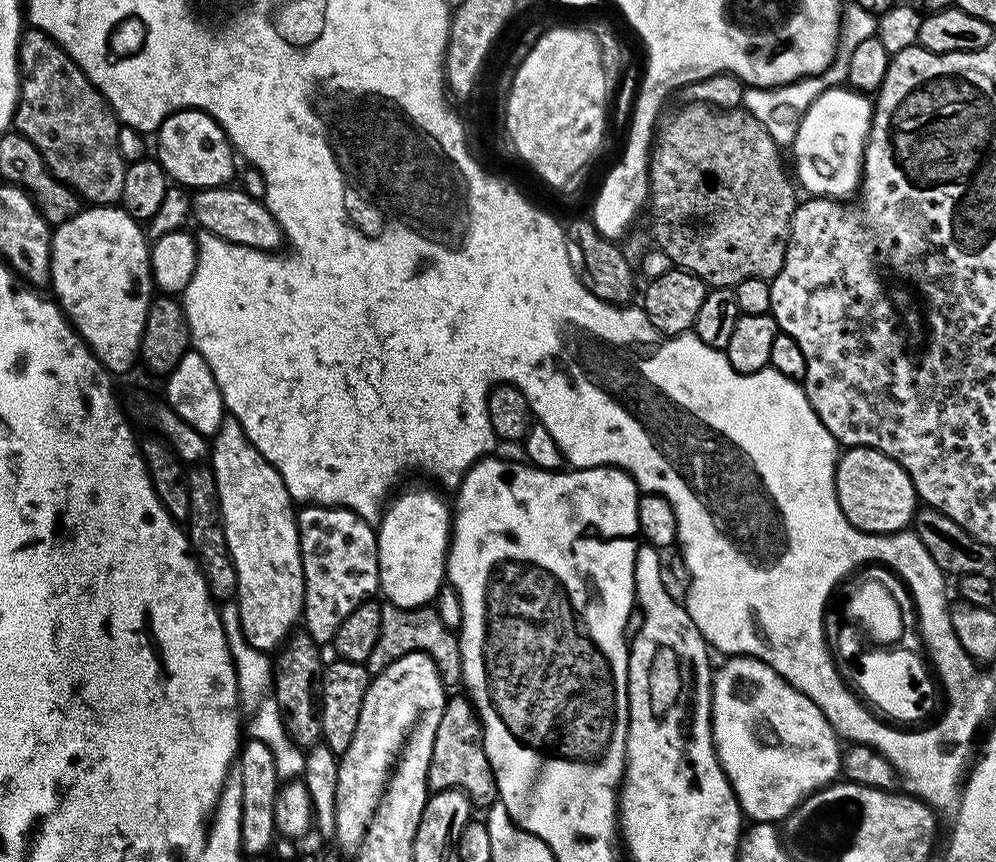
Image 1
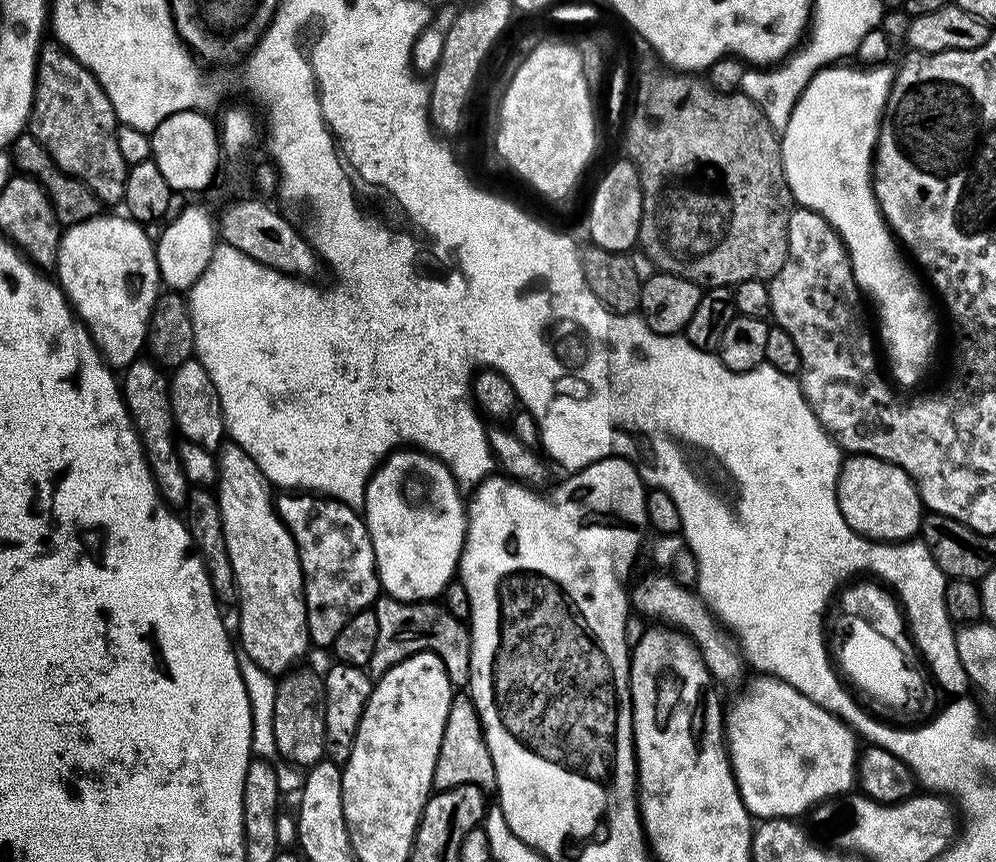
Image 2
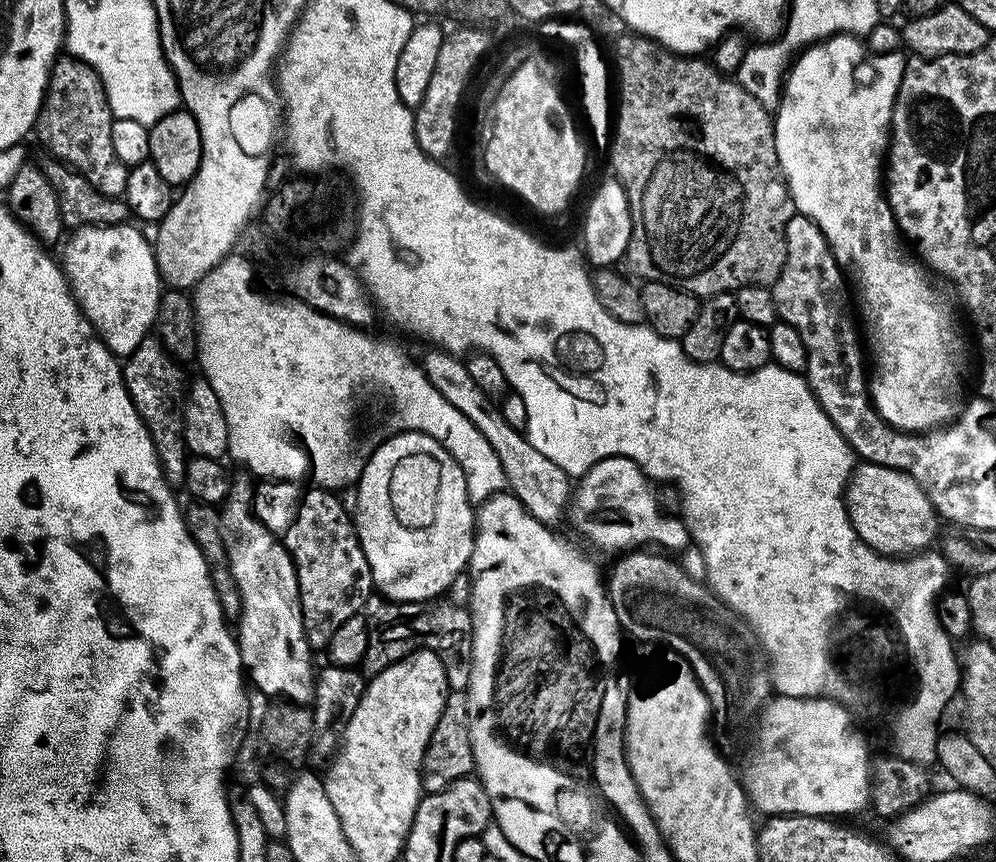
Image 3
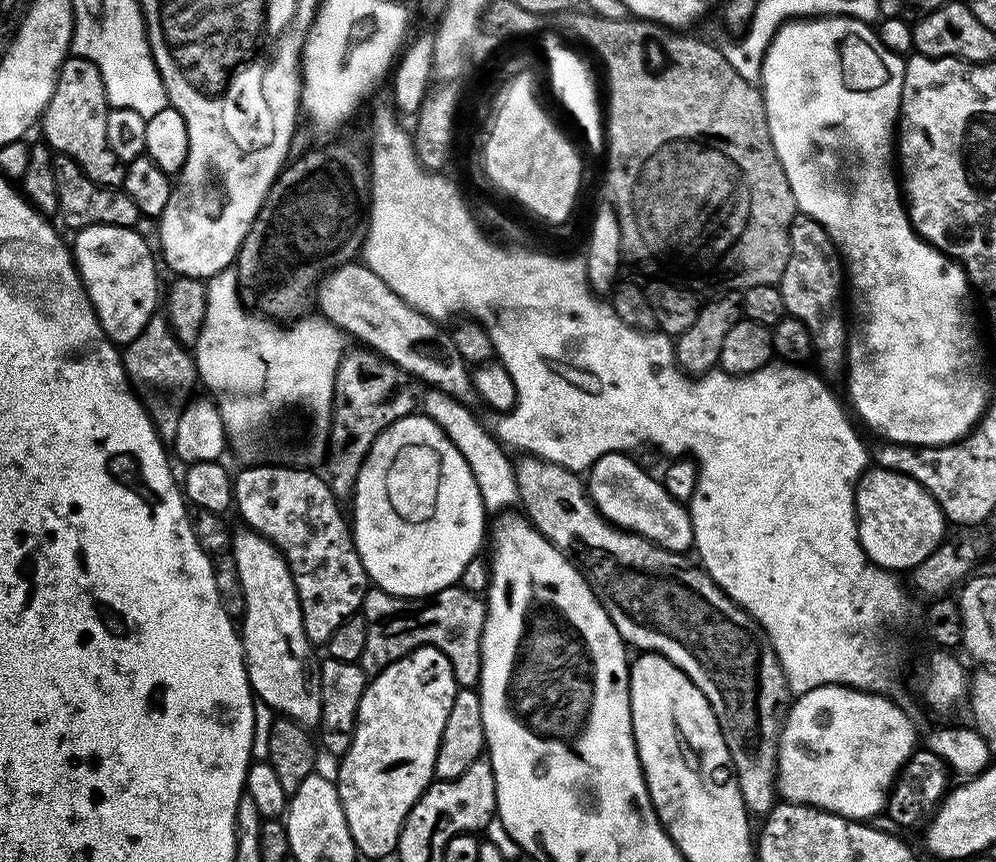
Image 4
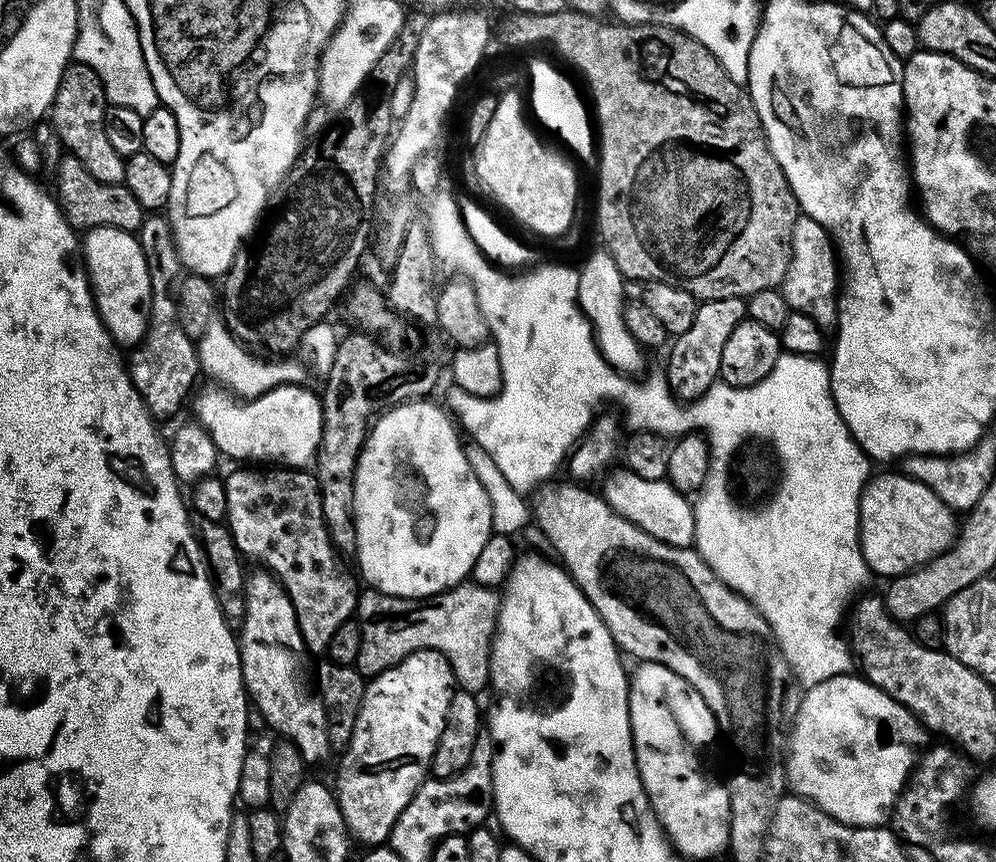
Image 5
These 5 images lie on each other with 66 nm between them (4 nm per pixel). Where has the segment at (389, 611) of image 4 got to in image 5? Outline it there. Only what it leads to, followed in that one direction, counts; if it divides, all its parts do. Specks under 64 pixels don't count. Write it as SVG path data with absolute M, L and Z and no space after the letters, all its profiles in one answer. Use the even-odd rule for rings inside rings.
M461 582L427 598L388 596L377 588L365 587L356 598L354 616L360 621L362 650L354 666L361 676L371 678L393 668L412 652L429 648L441 652L450 662L459 691L480 694L492 679L492 639L496 636L500 601L496 588L475 582Z

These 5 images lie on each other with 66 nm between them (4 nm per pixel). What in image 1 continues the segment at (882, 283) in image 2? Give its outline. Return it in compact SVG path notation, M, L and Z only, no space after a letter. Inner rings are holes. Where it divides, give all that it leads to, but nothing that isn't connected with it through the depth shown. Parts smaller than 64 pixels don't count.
M825 87L801 116L790 145L792 160L796 163L795 179L798 184L800 179L799 187L804 187L812 198L826 196L843 201L844 196L855 197L864 175L864 147L872 125L874 104L865 93L843 87Z

